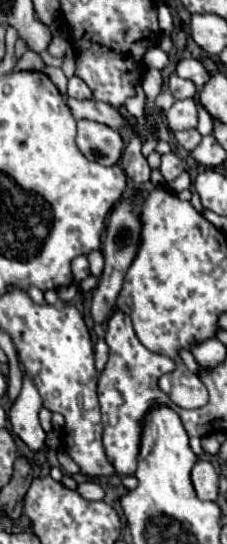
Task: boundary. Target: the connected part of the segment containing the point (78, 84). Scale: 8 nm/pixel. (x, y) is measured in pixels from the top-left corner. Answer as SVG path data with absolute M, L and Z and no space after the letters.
M72 76L72 78L68 80L68 96L78 98L78 100L88 100L88 98L92 98L92 92L90 92L90 88L84 84L84 80L80 80L78 76Z

